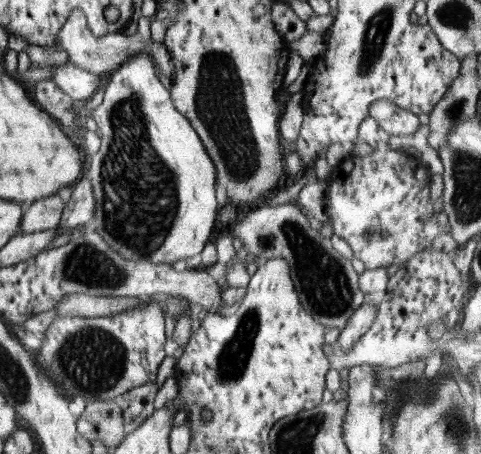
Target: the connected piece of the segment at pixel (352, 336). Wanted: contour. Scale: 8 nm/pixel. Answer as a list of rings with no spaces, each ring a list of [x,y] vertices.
[[[376,303],[362,304],[359,310],[356,310],[356,312],[350,316],[346,326],[342,328],[338,335],[337,344],[344,352],[350,350],[353,343],[372,327],[378,308],[379,306]]]

